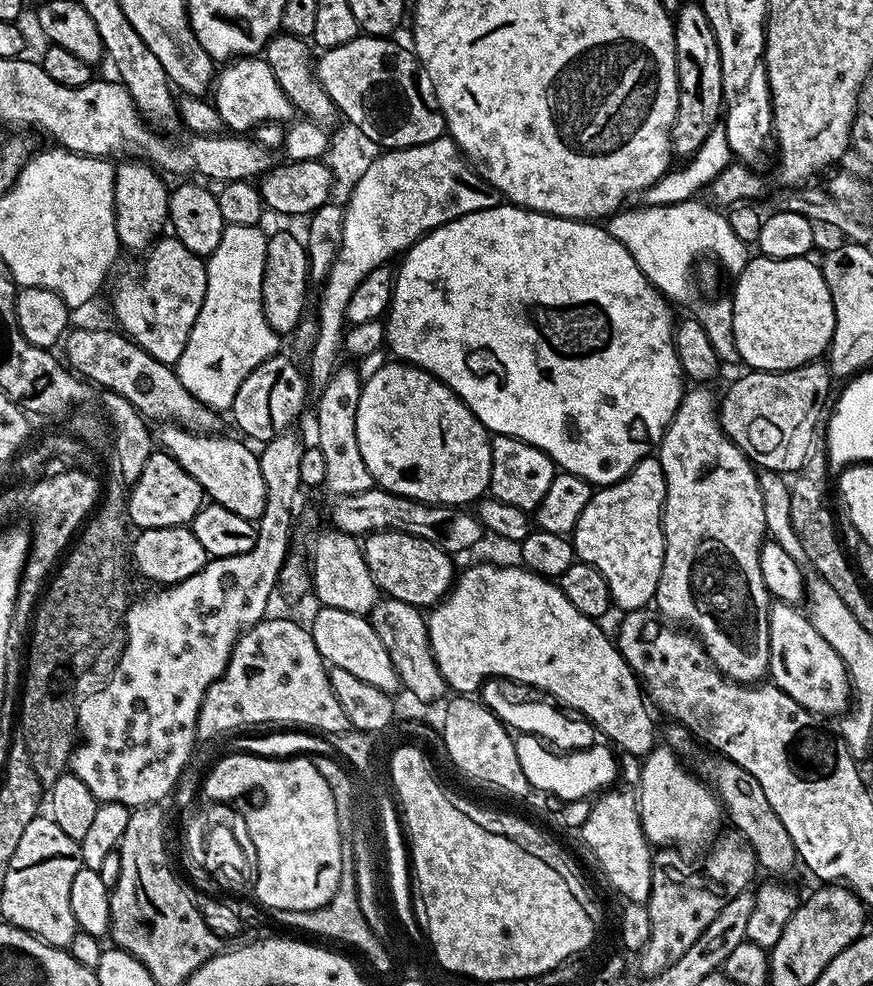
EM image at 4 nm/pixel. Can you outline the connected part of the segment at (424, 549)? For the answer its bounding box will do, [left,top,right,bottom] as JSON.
[363,532,454,610]

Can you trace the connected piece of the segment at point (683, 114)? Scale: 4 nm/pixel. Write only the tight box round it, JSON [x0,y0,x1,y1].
[672,2,726,158]

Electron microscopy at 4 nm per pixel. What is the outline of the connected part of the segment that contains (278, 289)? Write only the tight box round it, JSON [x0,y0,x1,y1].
[262,230,308,335]

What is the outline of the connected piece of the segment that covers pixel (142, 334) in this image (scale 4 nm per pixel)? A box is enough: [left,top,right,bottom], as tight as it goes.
[112,234,208,366]

